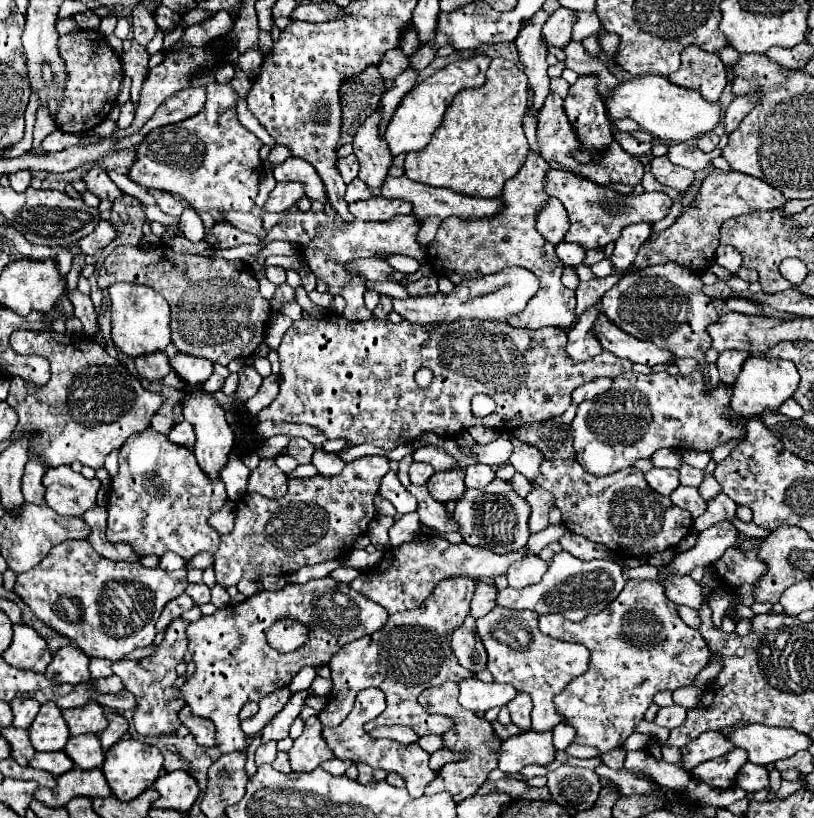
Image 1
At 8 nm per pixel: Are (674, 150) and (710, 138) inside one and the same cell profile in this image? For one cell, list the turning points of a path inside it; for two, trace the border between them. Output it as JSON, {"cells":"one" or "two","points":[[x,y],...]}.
{"cells":"two","points":[[695,142],[696,146],[705,153],[712,153],[717,148]]}

